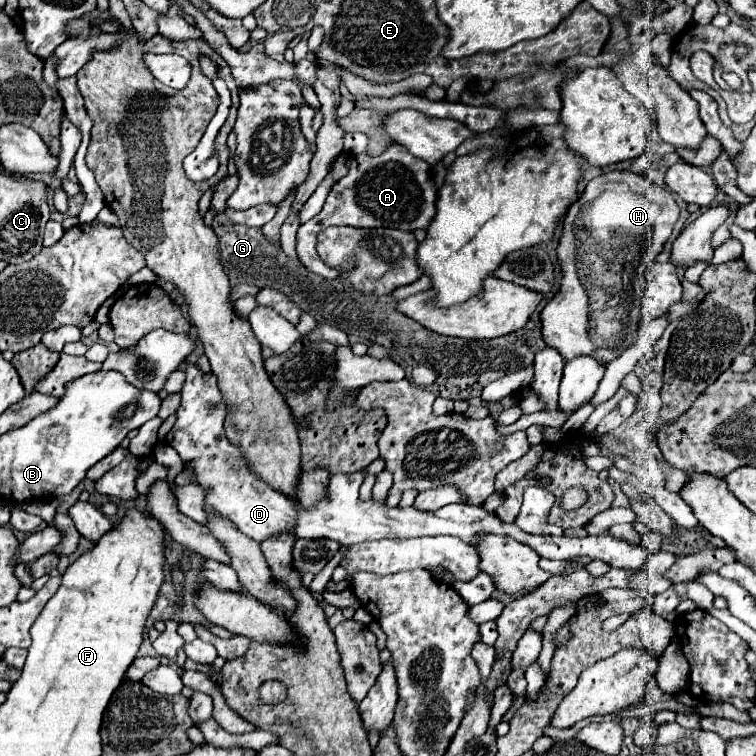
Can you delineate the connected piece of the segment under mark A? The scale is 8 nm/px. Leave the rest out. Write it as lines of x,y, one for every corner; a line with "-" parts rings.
400,143
388,145
382,155
348,155
346,157
348,173
340,177
326,199
322,211
312,217
312,221
302,224
296,235
296,252
300,261
312,269
312,273
324,279
336,279
342,271
354,267
354,259
346,261
340,268
330,269
316,255
316,235
330,225
350,225
350,227
394,227
402,231
426,229
436,213
436,183
430,171
430,165
416,159

